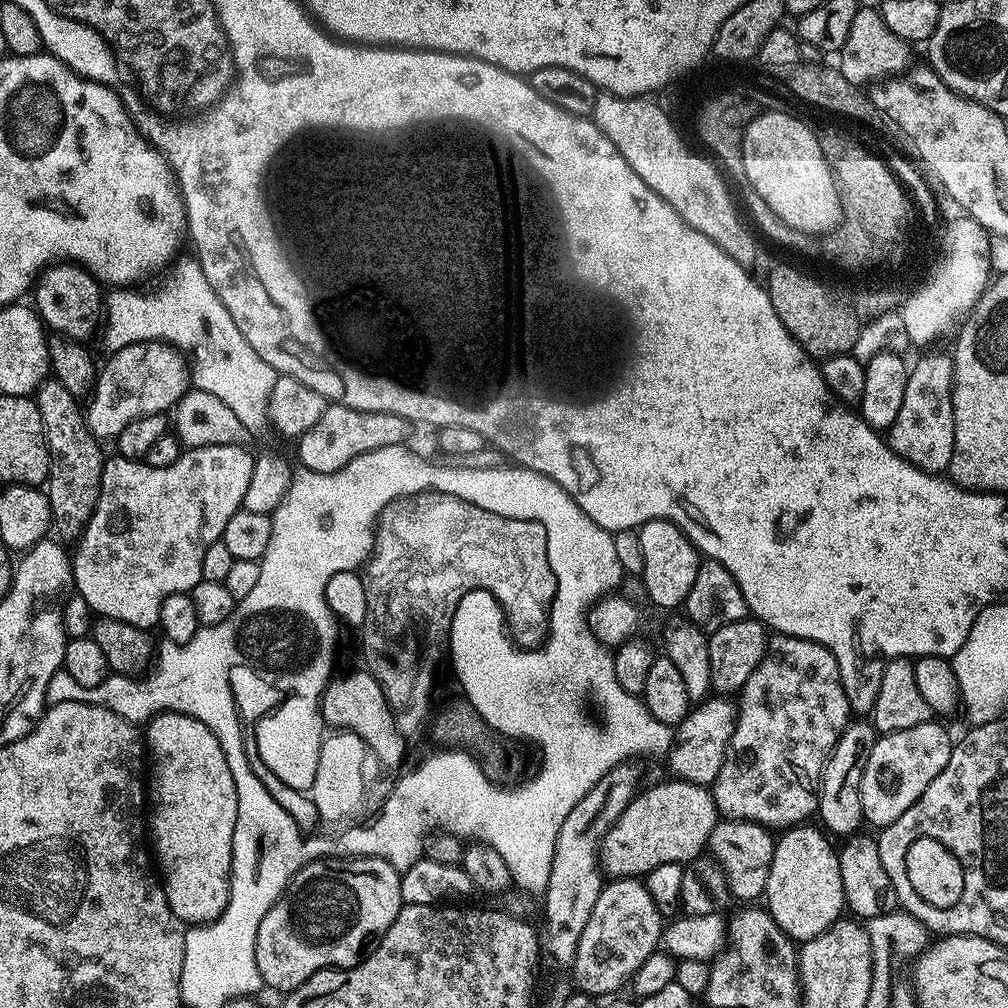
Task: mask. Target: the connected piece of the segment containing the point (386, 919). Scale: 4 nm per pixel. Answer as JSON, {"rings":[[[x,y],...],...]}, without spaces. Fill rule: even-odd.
{"rings":[[[353,856],[349,860],[340,858],[335,862],[321,864],[312,862],[307,868],[297,870],[295,879],[285,888],[283,896],[276,901],[274,907],[268,909],[266,918],[262,918],[256,931],[256,958],[260,979],[268,988],[270,986],[279,994],[287,994],[302,986],[302,982],[309,980],[316,971],[324,968],[355,968],[376,947],[386,930],[390,930],[394,918],[398,918],[404,904],[400,893],[400,879],[401,873],[395,866],[374,856]],[[319,872],[328,880],[321,884],[312,880],[308,888],[300,881],[306,879],[308,874],[316,876]]]}

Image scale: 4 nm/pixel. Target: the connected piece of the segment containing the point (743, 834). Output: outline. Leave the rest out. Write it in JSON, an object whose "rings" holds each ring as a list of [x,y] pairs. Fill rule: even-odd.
{"rings":[[[717,819],[712,831],[708,833],[706,847],[712,851],[715,867],[722,873],[727,891],[732,891],[740,902],[756,902],[766,890],[766,878],[770,878],[770,862],[774,836],[762,824],[753,820]]]}

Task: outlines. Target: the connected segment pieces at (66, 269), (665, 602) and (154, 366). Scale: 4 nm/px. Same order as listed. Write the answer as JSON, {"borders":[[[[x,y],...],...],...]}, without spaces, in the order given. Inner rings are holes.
{"borders":[[[[57,262],[40,273],[34,285],[34,293],[36,292],[34,307],[40,319],[53,333],[68,336],[71,340],[88,342],[88,339],[95,334],[96,327],[99,324],[101,327],[102,324],[102,309],[105,307],[106,300],[103,295],[100,297],[100,291],[102,288],[96,277],[90,275],[85,268],[71,262]]],[[[669,519],[651,520],[647,526],[639,529],[639,534],[644,555],[642,581],[644,580],[649,598],[660,608],[676,608],[679,604],[681,607],[694,586],[694,578],[698,578],[702,563],[701,553],[696,545],[678,535],[676,525]]],[[[143,340],[125,348],[117,348],[111,355],[112,357],[99,369],[96,386],[90,392],[92,401],[86,404],[86,423],[97,438],[115,438],[127,424],[139,416],[149,416],[154,412],[164,414],[175,409],[176,403],[189,391],[190,364],[187,359],[184,361],[185,353],[164,343],[163,340]]]]}

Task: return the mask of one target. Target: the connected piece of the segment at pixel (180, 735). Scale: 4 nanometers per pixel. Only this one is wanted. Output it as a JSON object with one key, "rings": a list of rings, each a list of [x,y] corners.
{"rings":[[[162,712],[159,716],[153,716],[151,720],[147,721],[146,752],[150,757],[150,772],[152,768],[152,784],[150,780],[150,840],[154,845],[154,856],[158,861],[159,871],[162,873],[162,883],[168,905],[176,919],[185,925],[211,924],[213,920],[224,913],[224,907],[228,904],[228,892],[232,888],[232,843],[234,842],[234,826],[238,818],[238,801],[233,775],[230,774],[230,769],[226,764],[226,755],[222,752],[222,746],[218,742],[218,738],[205,724],[193,717],[177,712]]]}

